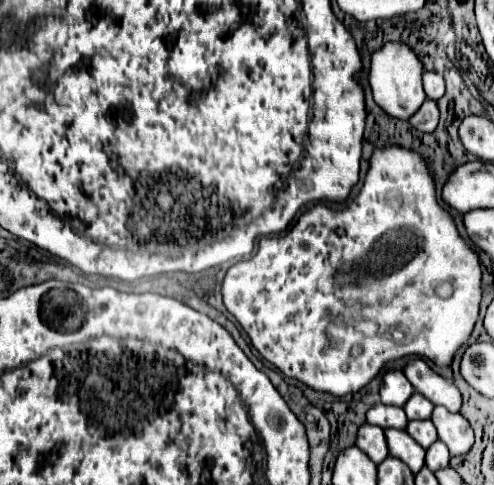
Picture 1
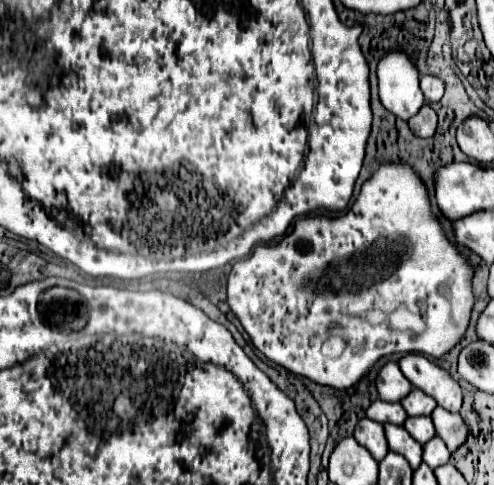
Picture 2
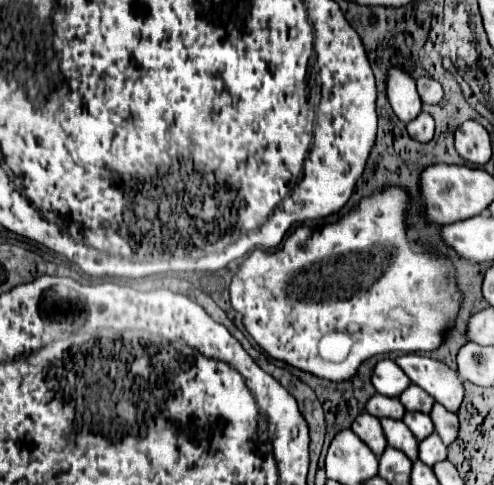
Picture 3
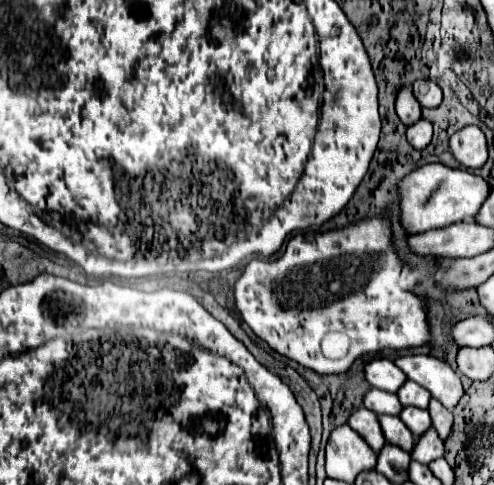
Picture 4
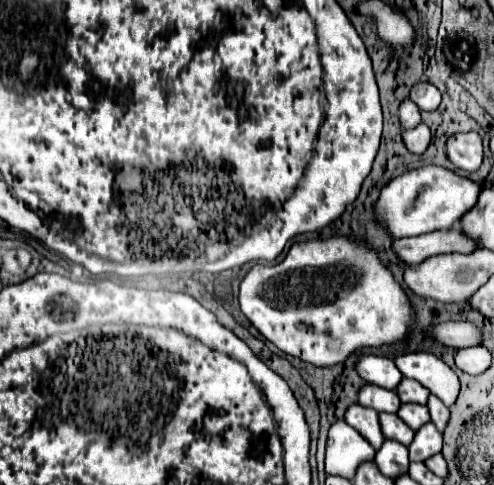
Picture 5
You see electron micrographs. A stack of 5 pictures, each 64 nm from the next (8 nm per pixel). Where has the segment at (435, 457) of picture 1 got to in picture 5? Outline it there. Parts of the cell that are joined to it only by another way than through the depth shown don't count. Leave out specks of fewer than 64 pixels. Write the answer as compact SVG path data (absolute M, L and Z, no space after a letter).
M426 422L420 430L416 430L410 450L410 462L424 462L426 456L432 456L442 450L442 434L436 430L432 422Z

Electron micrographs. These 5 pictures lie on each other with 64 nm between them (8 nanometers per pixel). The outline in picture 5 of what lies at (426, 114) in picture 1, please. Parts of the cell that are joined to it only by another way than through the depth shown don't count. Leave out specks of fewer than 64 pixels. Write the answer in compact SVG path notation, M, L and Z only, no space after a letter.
M420 124L418 128L404 130L402 140L404 140L406 148L408 148L412 154L420 156L420 154L428 148L428 144L430 144L430 130L428 130L426 124Z

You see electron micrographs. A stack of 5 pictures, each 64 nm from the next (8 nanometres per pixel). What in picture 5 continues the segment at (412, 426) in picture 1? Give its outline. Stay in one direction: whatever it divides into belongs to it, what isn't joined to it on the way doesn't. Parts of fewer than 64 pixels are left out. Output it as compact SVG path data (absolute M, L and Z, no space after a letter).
M402 404L398 410L398 416L412 428L420 428L420 424L426 424L430 420L428 416L428 408L420 406L420 404Z

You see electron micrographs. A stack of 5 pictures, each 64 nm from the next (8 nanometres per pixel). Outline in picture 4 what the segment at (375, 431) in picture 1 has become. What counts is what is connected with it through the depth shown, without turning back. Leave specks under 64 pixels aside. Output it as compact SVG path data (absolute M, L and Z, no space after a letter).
M362 406L362 408L358 408L358 410L354 410L350 414L348 424L370 444L370 448L374 452L380 452L380 448L386 444L386 438L382 434L382 428L380 428L376 412L370 412L368 408Z

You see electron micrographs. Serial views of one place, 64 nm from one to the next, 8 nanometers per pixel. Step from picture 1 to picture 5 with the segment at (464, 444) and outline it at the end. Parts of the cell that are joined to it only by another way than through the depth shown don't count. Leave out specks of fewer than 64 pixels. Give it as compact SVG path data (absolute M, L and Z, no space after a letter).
M430 394L430 398L428 398L428 410L430 410L430 420L436 424L436 428L442 432L444 430L444 426L446 426L446 422L448 422L448 418L450 418L450 410L442 404L442 400L436 400L436 396L432 396Z

